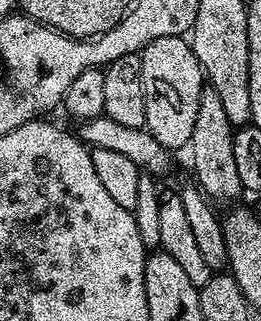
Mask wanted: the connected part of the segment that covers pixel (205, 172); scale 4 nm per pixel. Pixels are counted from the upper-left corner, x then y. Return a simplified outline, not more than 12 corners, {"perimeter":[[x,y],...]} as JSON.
{"perimeter":[[204,88],[189,152],[212,202],[244,192],[235,129],[217,91]]}

